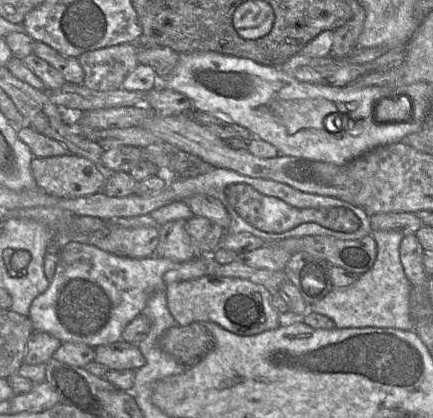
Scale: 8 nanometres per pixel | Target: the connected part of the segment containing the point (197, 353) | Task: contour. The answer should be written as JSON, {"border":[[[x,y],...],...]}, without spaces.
{"border":[[[193,322],[167,329],[159,346],[185,367],[193,367],[214,348],[215,339],[202,323]]]}

